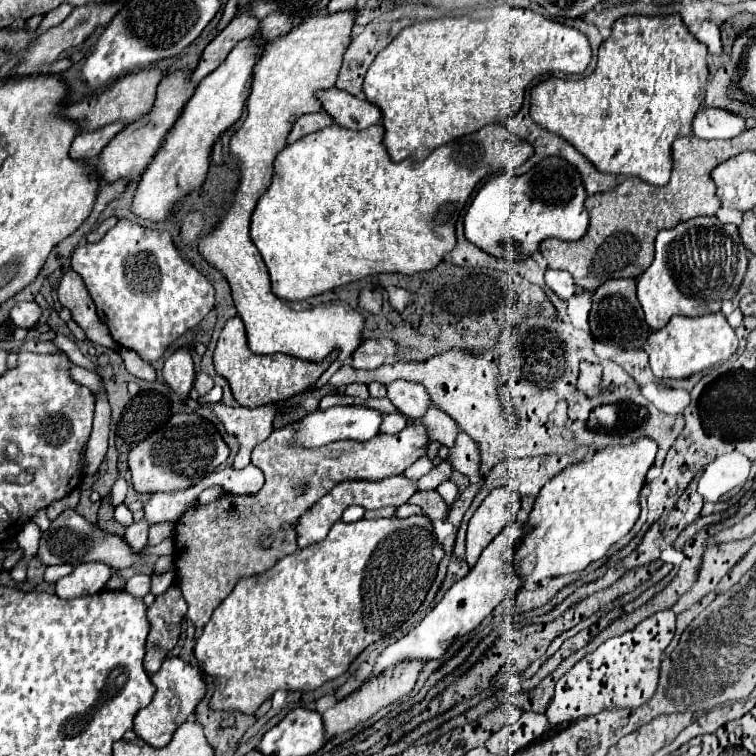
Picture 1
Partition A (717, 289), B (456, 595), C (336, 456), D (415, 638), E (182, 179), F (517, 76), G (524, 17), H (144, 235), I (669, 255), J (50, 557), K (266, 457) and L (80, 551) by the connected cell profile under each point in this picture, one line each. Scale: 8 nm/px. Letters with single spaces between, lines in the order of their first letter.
A I
B D
C K
E
F G
H
J L

